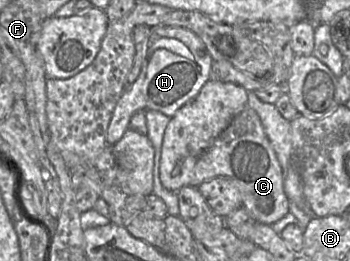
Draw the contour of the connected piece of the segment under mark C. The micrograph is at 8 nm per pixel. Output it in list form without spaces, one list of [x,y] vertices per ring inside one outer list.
[[[247,106],[200,155],[188,186],[197,188],[202,182],[215,177],[235,182],[242,195],[243,208],[257,223],[272,225],[289,213],[282,167],[258,114]]]

